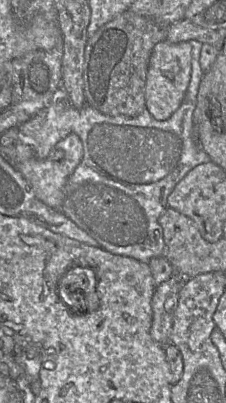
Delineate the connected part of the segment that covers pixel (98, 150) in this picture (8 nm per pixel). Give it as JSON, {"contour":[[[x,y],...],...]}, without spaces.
{"contour":[[[195,39],[189,42],[192,47],[190,82],[181,105],[167,120],[155,119],[147,108],[136,117],[106,115],[88,104],[78,109],[71,104],[66,91],[60,87],[48,107],[18,126],[19,141],[30,146],[34,158],[39,160],[47,158],[55,145],[67,135],[75,133],[79,136],[83,145],[83,157],[64,187],[60,211],[96,240],[100,248],[147,264],[153,257],[165,257],[163,230],[158,220],[168,207],[168,196],[191,169],[210,161],[208,154],[193,136],[193,113],[203,75],[200,65],[203,43]]]}

